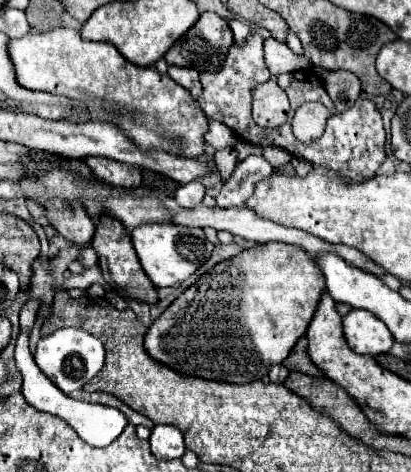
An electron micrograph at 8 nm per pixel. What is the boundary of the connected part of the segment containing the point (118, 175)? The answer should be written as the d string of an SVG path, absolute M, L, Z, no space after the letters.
M87 156L85 164L93 170L93 174L117 188L137 188L141 186L141 172L139 168L127 166L123 162L115 162L103 156Z

